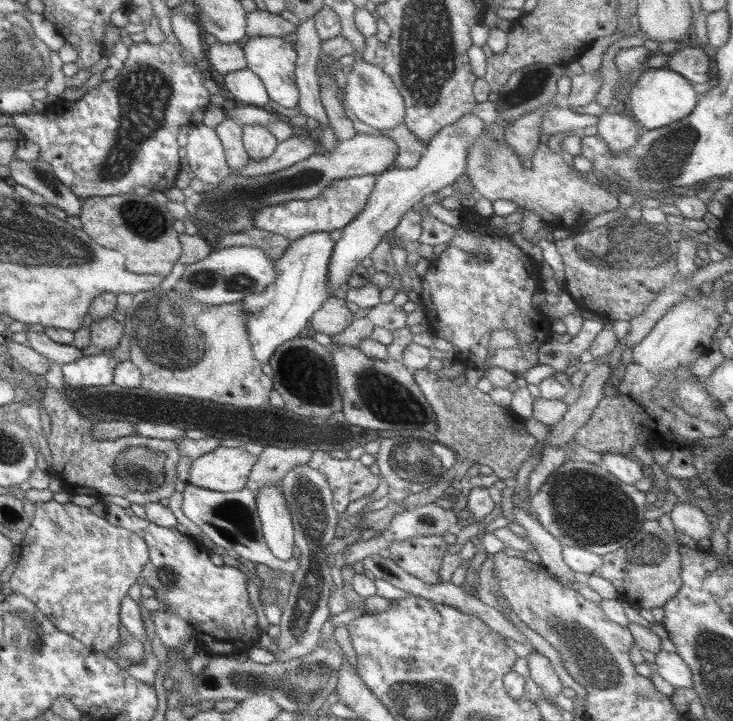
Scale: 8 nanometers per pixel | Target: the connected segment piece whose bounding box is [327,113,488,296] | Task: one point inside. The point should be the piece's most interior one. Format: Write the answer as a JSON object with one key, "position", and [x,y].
{"position":[396,191]}

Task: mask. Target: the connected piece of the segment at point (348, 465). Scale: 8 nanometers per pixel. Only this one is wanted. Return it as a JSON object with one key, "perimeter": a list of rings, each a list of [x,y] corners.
{"perimeter":[[[326,447],[312,452],[309,466],[326,478],[334,495],[334,508],[343,516],[350,502],[370,495],[383,482],[360,460],[332,458]]]}

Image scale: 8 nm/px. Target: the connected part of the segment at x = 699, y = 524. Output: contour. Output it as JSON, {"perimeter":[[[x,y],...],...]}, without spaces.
{"perimeter":[[[676,503],[670,513],[676,533],[698,541],[712,537],[712,526],[706,513],[688,503]]]}

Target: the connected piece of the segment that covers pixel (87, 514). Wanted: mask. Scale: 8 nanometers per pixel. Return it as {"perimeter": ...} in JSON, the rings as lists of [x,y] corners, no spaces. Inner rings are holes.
{"perimeter":[[[55,499],[47,502],[35,503],[33,519],[30,523],[30,529],[24,534],[20,547],[20,559],[15,565],[15,569],[11,574],[8,584],[15,594],[21,594],[30,602],[33,602],[42,614],[45,614],[57,629],[73,636],[77,641],[80,641],[88,650],[107,654],[109,650],[119,642],[118,630],[120,630],[120,605],[128,595],[130,586],[136,584],[136,580],[140,577],[140,573],[145,564],[149,561],[149,552],[147,545],[142,538],[139,538],[131,531],[115,526],[110,518],[104,518],[92,513],[88,507],[80,507],[72,502],[61,504]]]}

